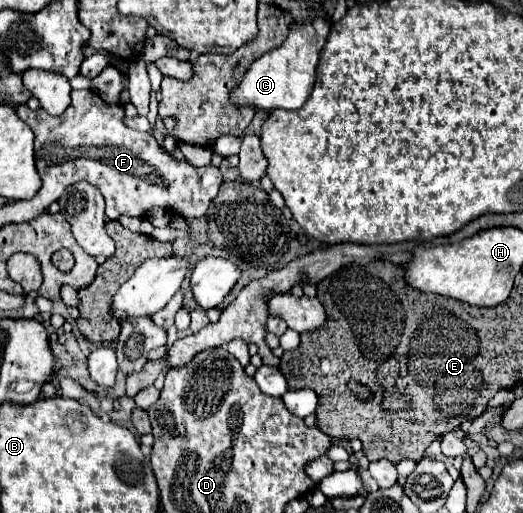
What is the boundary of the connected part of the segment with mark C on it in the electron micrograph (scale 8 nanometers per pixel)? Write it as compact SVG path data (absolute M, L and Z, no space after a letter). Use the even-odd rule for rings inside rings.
M313 24L297 26L295 30L289 32L287 40L281 46L273 48L271 52L267 52L265 56L257 58L251 64L243 80L229 94L229 100L239 108L249 106L253 110L265 110L265 112L271 112L277 108L283 108L283 110L301 108L315 86L315 70L317 70L323 44L325 44L325 38L315 36Z

